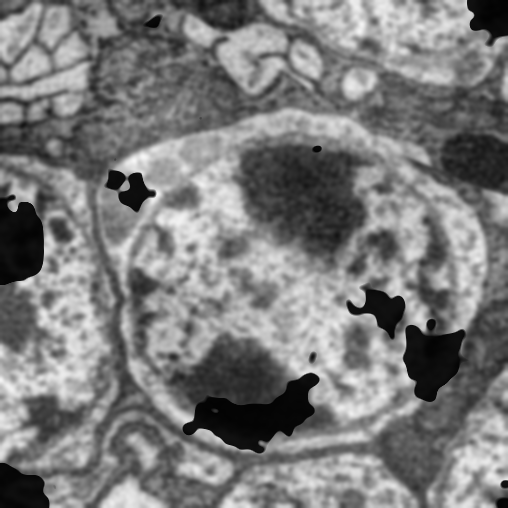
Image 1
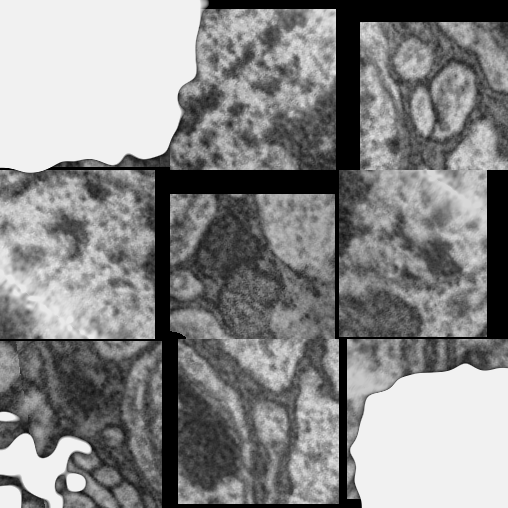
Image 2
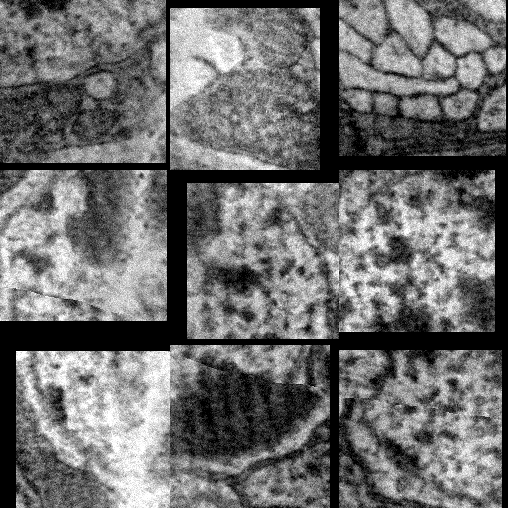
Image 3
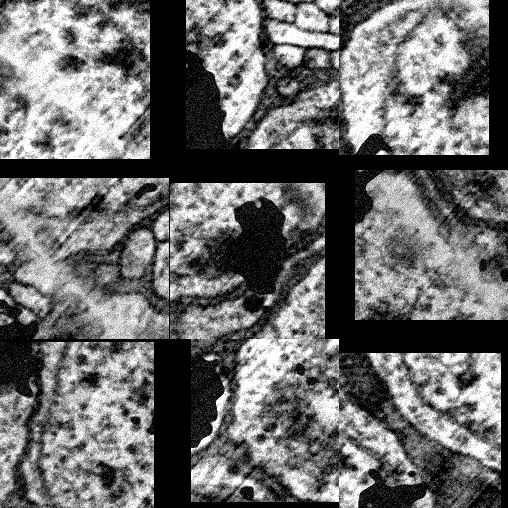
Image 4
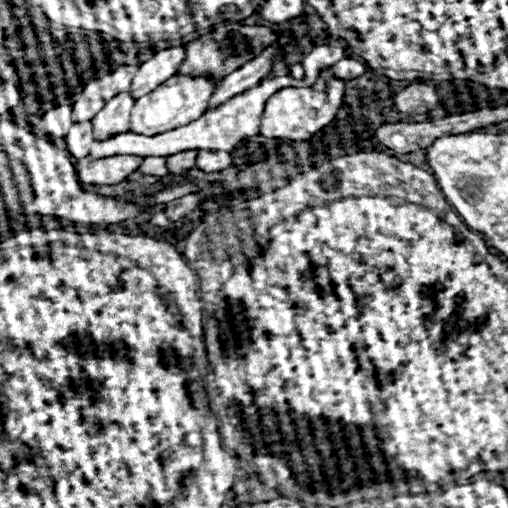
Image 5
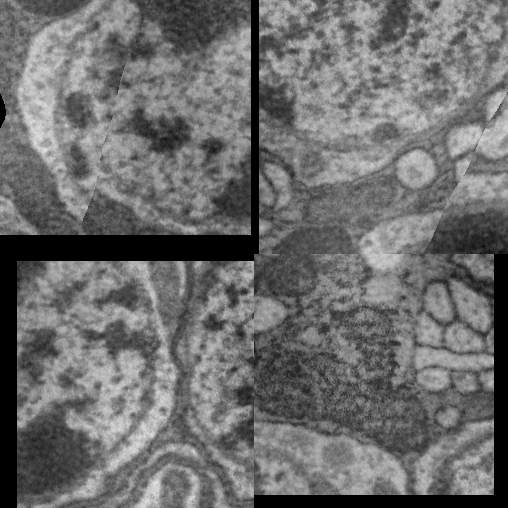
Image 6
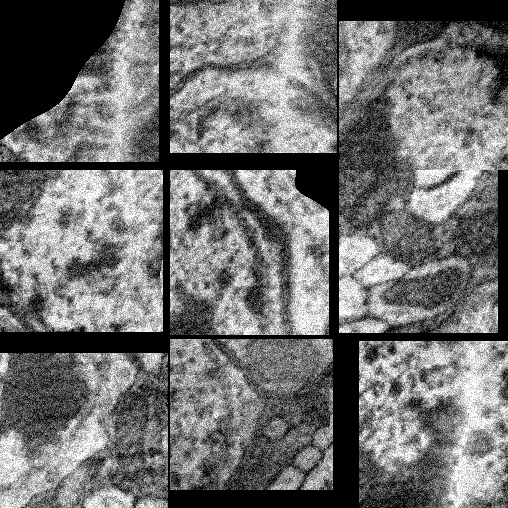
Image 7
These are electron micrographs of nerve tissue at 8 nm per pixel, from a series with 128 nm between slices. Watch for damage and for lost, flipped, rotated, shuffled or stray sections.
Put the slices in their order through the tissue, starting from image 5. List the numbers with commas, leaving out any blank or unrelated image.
5, 7, 3, 1, 6, 2, 4

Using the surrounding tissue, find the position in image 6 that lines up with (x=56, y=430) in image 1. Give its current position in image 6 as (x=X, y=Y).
(x=250, y=463)

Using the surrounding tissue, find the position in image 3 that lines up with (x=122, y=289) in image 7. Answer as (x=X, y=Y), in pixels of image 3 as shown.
(x=256, y=244)

